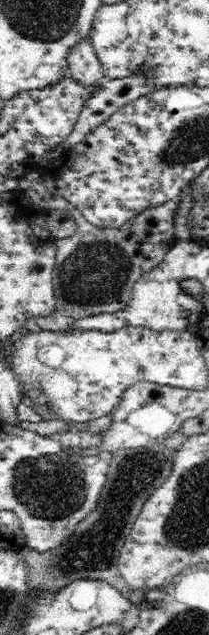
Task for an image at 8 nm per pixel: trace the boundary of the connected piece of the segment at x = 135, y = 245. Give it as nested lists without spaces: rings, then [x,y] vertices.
[[[33,168],[22,179],[18,180],[17,189],[26,194],[36,207],[67,209],[75,218],[77,229],[72,236],[53,239],[55,263],[52,269],[55,307],[49,315],[31,315],[24,323],[29,332],[57,331],[67,329],[73,320],[100,313],[113,313],[125,309],[132,295],[133,284],[151,267],[159,265],[165,254],[179,240],[176,237],[176,215],[180,208],[178,200],[141,213],[133,227],[151,227],[152,236],[139,237],[137,233],[123,231],[119,228],[100,228],[82,218],[81,212],[74,208],[63,197],[49,195],[41,186],[38,168]]]

